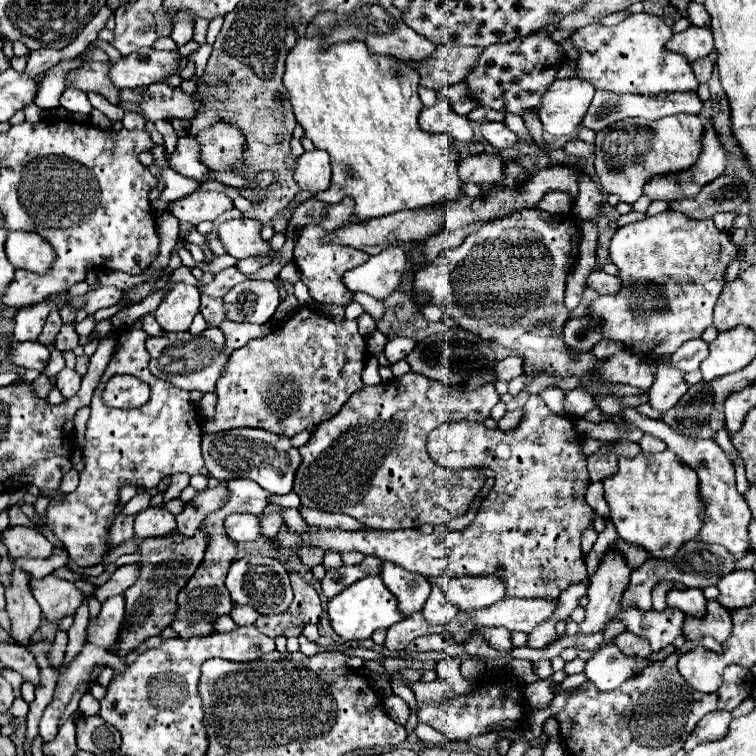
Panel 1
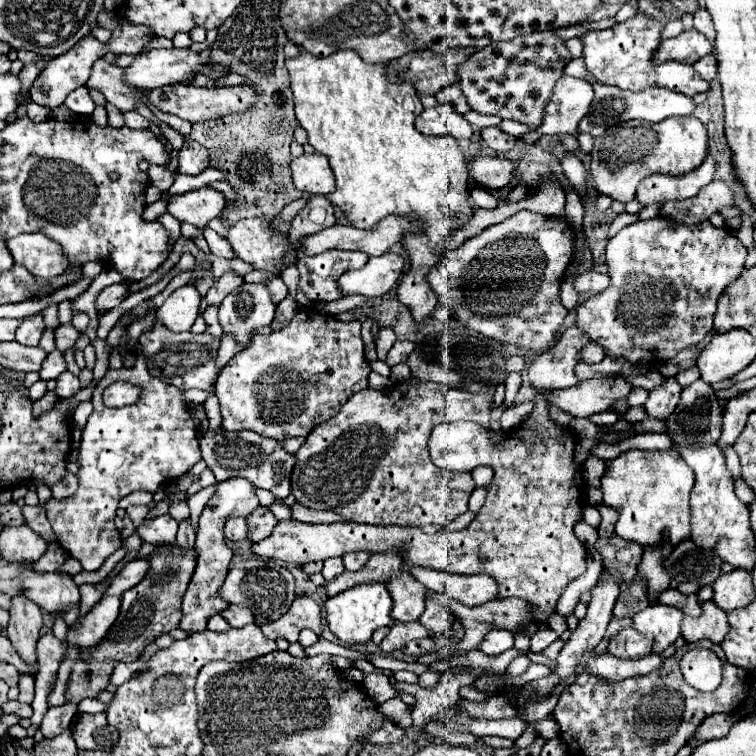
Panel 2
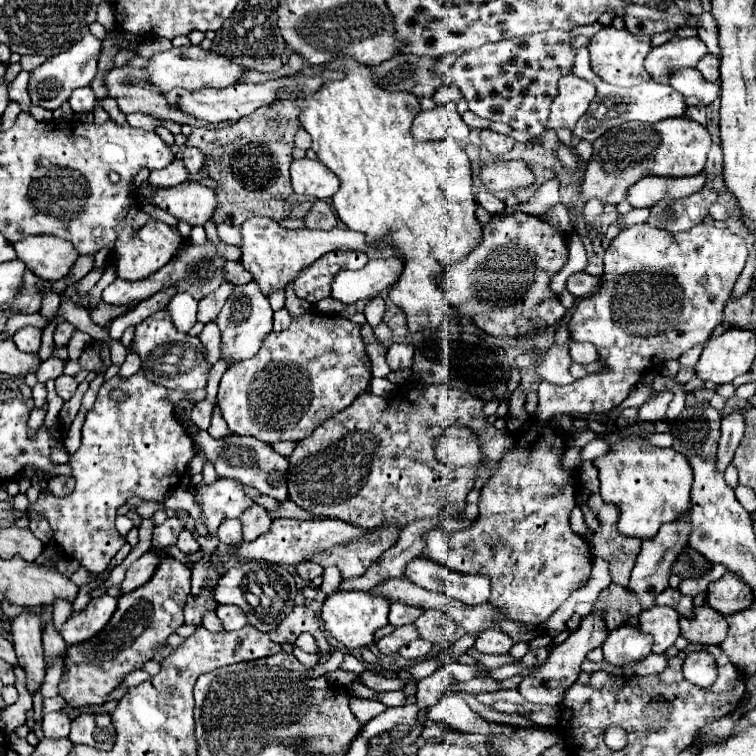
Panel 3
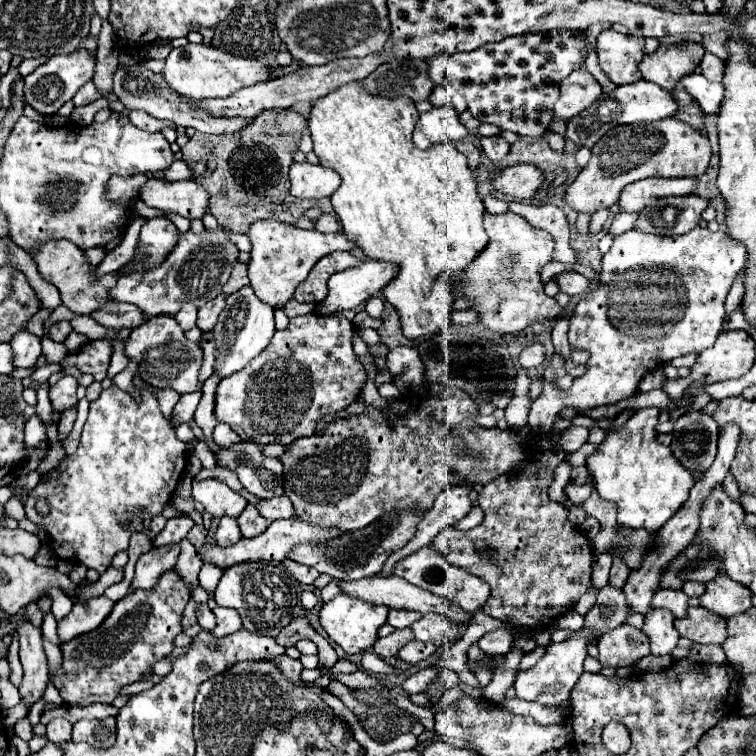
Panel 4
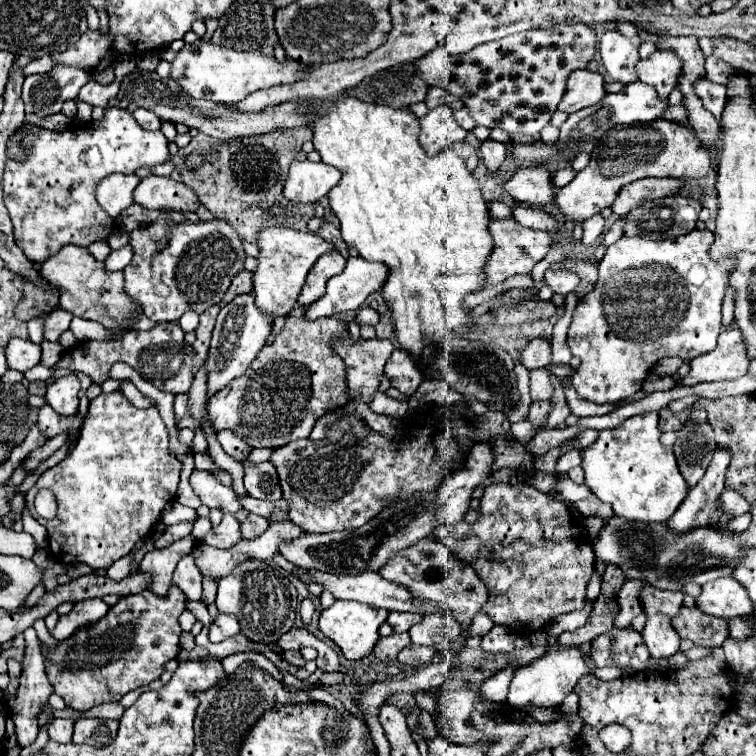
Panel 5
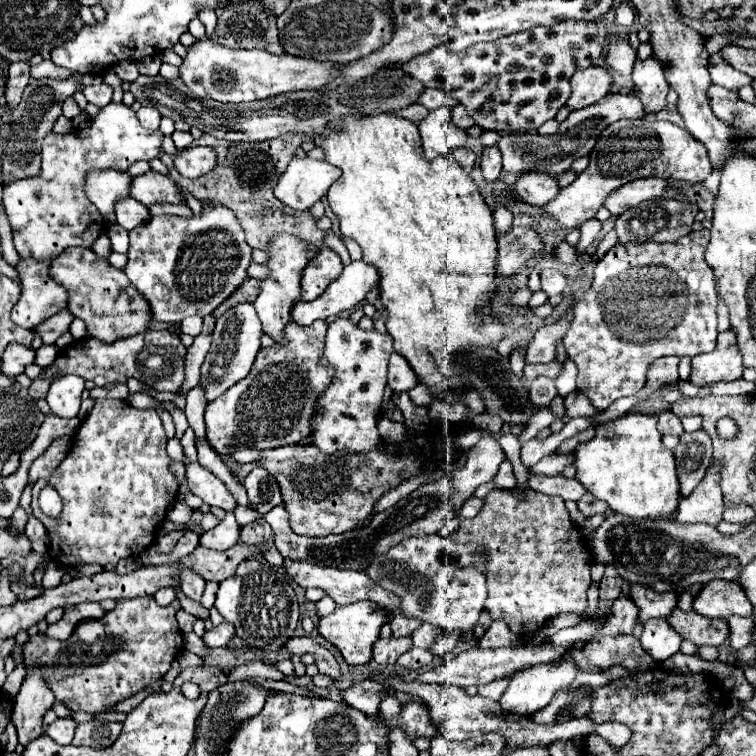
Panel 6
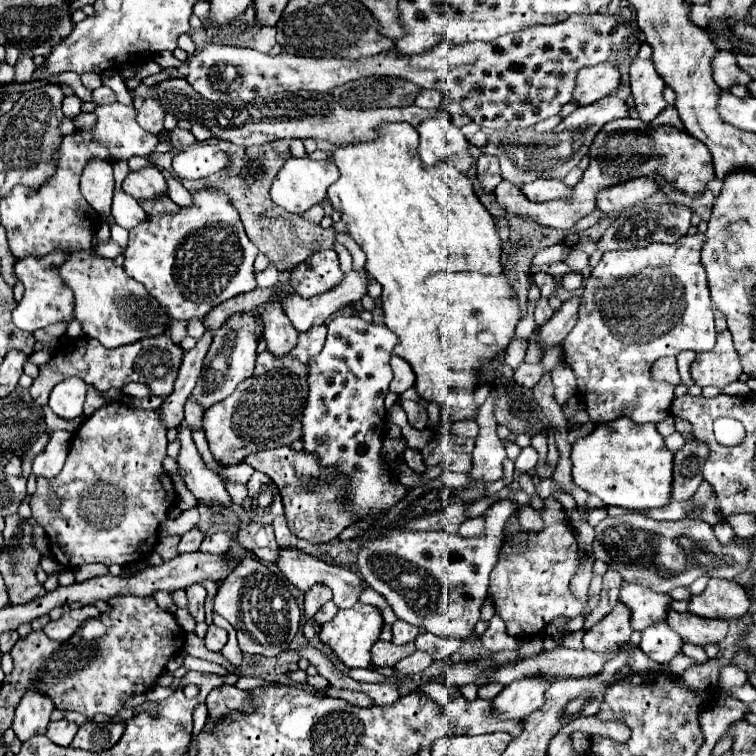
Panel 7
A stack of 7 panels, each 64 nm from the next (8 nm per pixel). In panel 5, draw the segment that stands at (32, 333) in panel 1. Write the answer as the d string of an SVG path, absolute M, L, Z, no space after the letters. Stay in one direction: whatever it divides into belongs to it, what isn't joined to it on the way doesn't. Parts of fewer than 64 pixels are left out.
M12 338L6 346L6 362L8 362L8 368L26 372L28 368L40 362L40 346L32 344L30 340Z

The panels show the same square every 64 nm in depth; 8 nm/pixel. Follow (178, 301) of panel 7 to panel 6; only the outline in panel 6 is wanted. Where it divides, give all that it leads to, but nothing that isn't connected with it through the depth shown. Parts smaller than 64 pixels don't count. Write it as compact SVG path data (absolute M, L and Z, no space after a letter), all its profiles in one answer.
M202 204L200 214L188 218L182 216L152 216L146 224L130 230L128 262L124 266L126 276L150 302L154 320L180 322L188 316L212 314L242 282L248 278L248 266L252 262L252 248L244 240L244 230L236 220L236 214L222 204Z

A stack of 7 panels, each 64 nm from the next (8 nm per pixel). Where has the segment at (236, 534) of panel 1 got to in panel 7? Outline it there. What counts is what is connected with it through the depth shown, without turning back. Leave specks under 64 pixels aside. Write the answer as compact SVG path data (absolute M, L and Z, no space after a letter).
M216 532L216 534L206 534L204 542L200 544L200 552L208 554L226 554L228 546L232 544L232 534L230 532Z

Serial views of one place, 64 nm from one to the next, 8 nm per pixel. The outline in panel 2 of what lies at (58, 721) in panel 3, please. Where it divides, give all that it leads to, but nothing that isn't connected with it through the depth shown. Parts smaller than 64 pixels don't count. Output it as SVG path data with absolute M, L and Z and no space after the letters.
M64 704L58 708L50 708L40 724L44 738L56 738L60 732L68 730L74 716L76 716L76 704Z

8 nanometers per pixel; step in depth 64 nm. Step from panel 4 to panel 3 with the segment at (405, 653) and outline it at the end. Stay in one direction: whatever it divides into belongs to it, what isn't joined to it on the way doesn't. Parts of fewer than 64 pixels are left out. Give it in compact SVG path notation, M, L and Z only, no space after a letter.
M418 638L418 640L412 640L408 644L404 644L404 648L400 648L400 656L406 658L406 660L422 660L428 656L428 652L432 650L432 644Z

